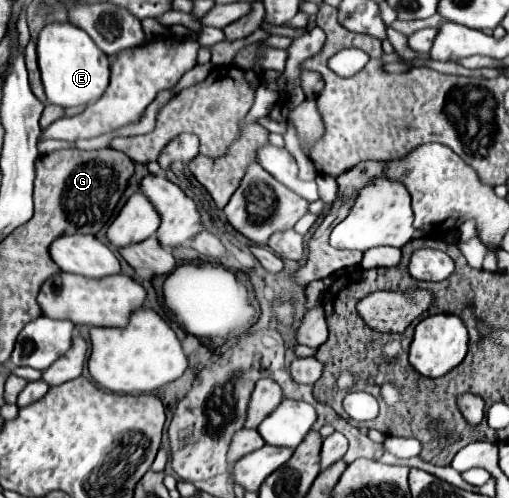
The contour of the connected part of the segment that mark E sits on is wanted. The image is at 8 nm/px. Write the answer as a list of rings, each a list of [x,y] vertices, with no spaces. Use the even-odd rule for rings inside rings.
[[[51,23],[43,27],[37,41],[37,59],[47,99],[61,107],[87,107],[103,97],[109,87],[109,59],[91,37],[71,23]]]

